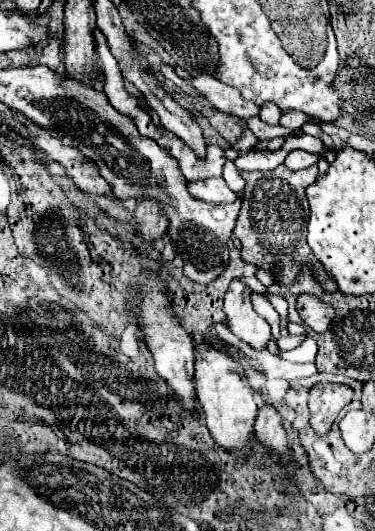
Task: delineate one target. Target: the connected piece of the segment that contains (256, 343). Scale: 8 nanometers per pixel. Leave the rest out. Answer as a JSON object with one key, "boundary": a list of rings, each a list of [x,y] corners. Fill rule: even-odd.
{"boundary":[[[234,280],[224,296],[224,314],[230,330],[258,352],[266,350],[272,336],[268,322],[252,310],[250,292],[252,290],[244,286],[242,280]]]}

